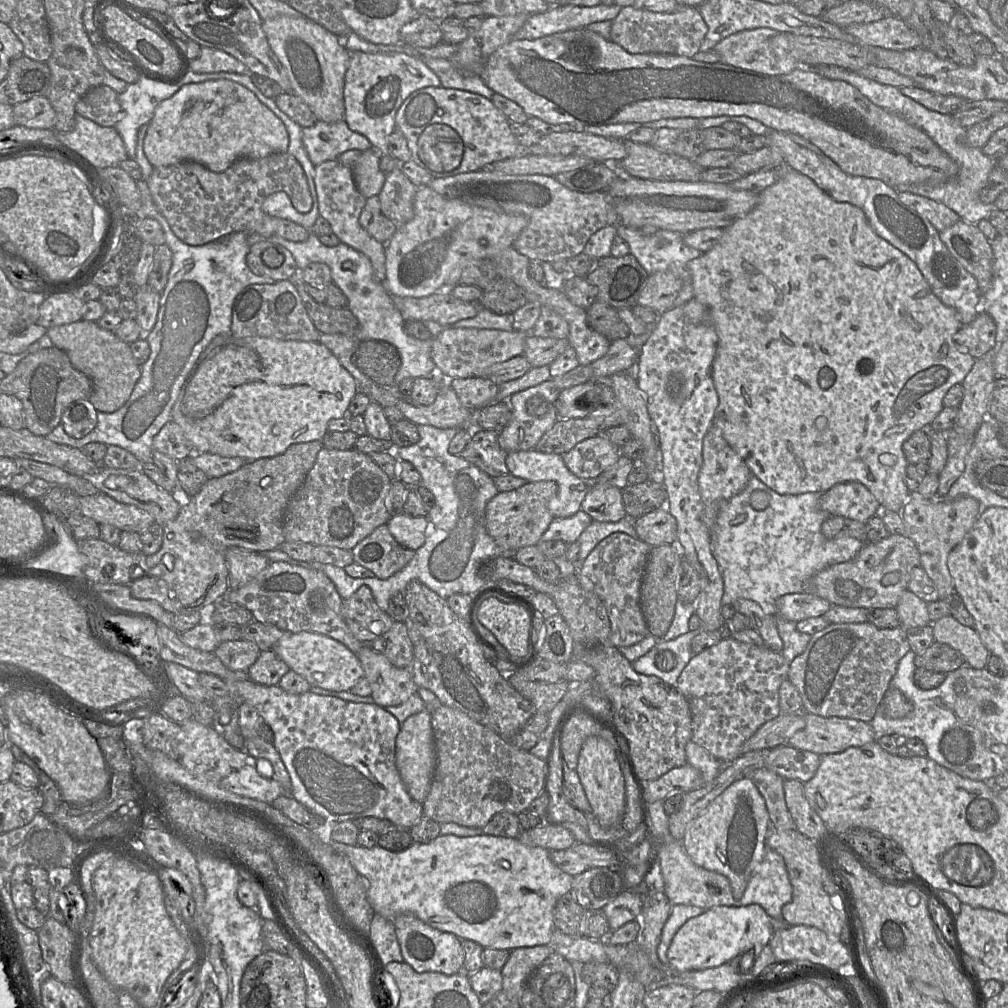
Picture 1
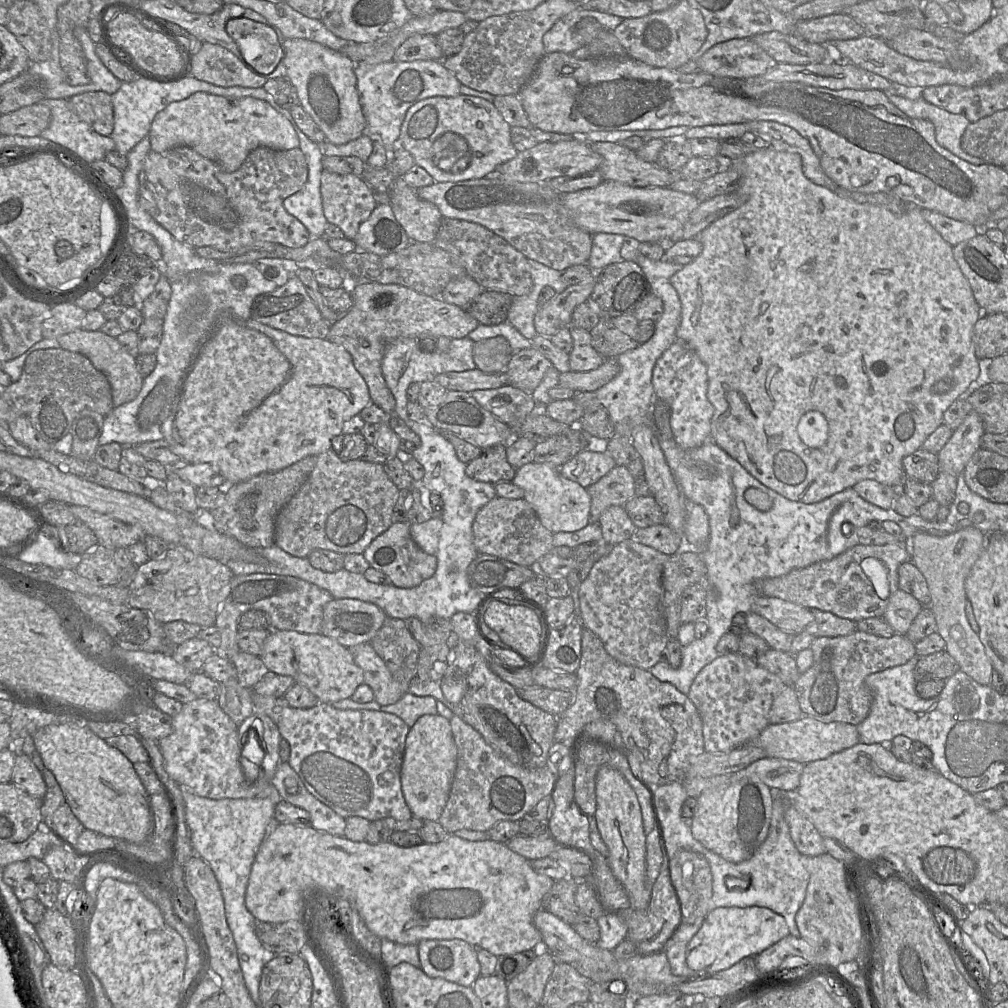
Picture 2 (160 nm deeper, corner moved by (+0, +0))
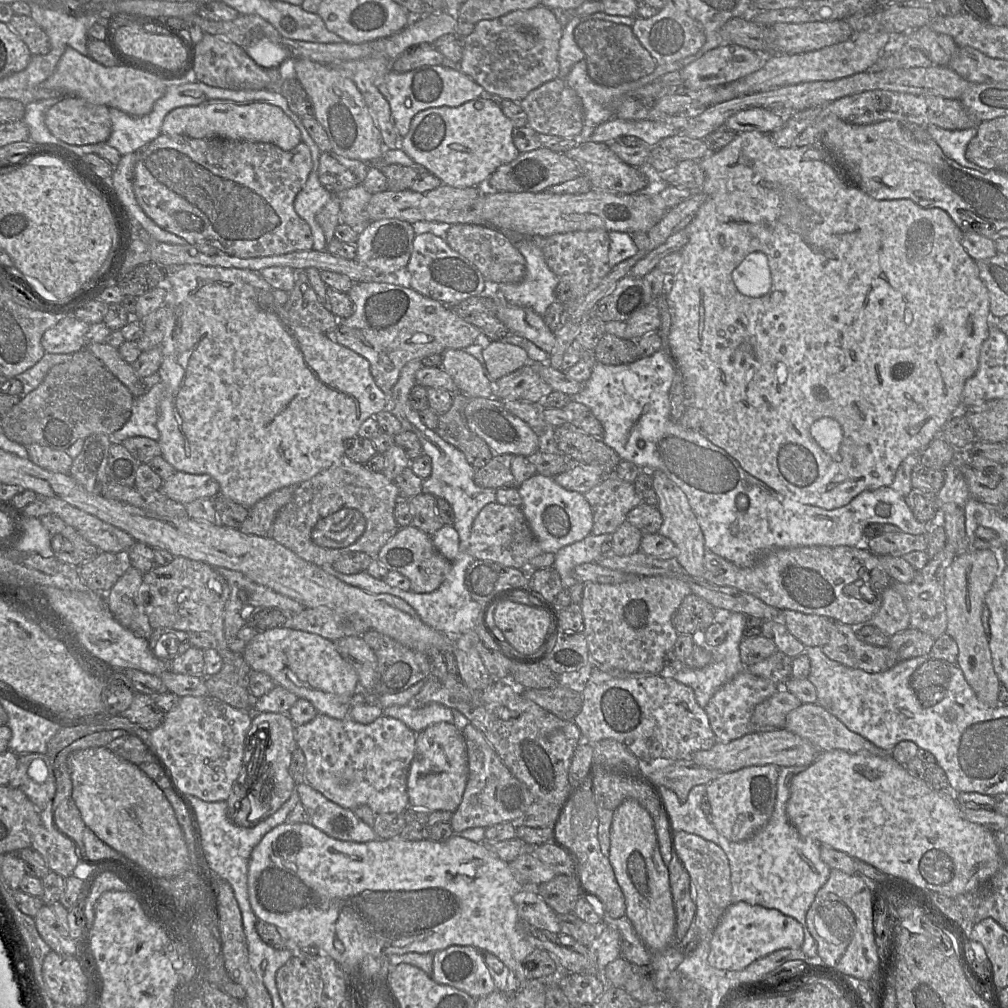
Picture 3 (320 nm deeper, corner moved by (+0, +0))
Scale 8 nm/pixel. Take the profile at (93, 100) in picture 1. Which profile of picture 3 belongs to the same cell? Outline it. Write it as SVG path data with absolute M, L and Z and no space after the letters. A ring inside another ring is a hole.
M62 96L50 107L45 114L45 124L54 137L75 146L106 142L112 132L109 107L91 104L75 96Z

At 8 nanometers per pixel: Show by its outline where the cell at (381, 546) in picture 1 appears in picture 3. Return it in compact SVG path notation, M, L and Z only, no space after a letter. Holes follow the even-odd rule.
M413 525L400 528L397 533L379 550L376 559L387 570L399 572L410 580L410 591L430 593L447 579L452 562L445 558L434 546L431 536Z

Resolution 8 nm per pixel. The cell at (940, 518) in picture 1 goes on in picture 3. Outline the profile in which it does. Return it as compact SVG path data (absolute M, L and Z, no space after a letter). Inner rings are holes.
M989 549L969 550L957 554L946 569L943 582L947 614L946 632L958 645L957 665L978 699L990 707L1002 706L998 699L1001 682L994 671L987 635L981 621L986 594L997 576L1007 566L999 554Z

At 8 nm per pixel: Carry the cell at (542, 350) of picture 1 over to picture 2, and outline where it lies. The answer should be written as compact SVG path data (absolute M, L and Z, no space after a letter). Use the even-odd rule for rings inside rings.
M532 346L514 353L506 374L510 385L532 393L551 366L550 360Z

